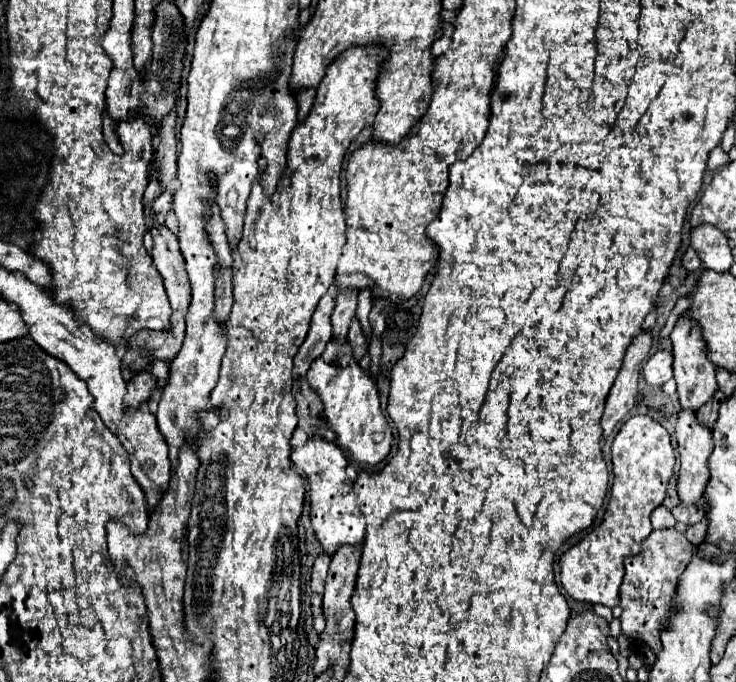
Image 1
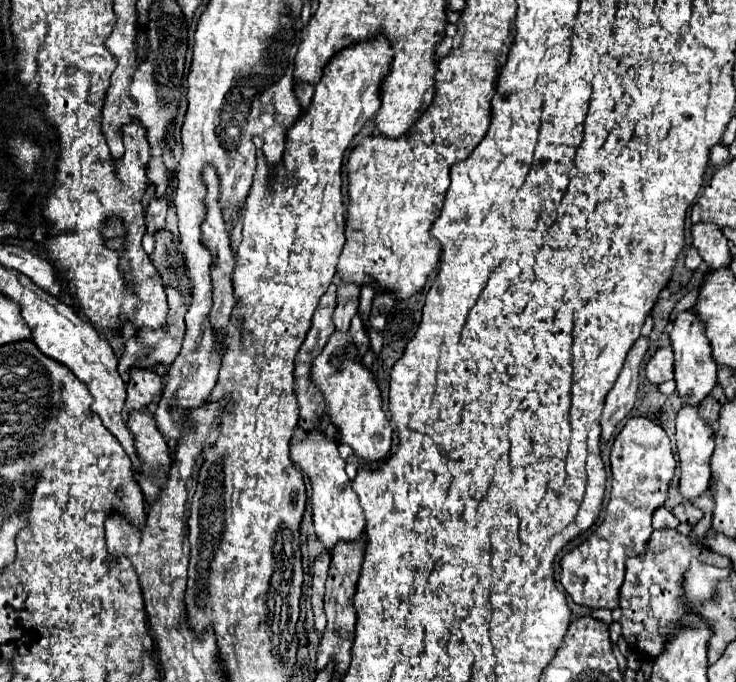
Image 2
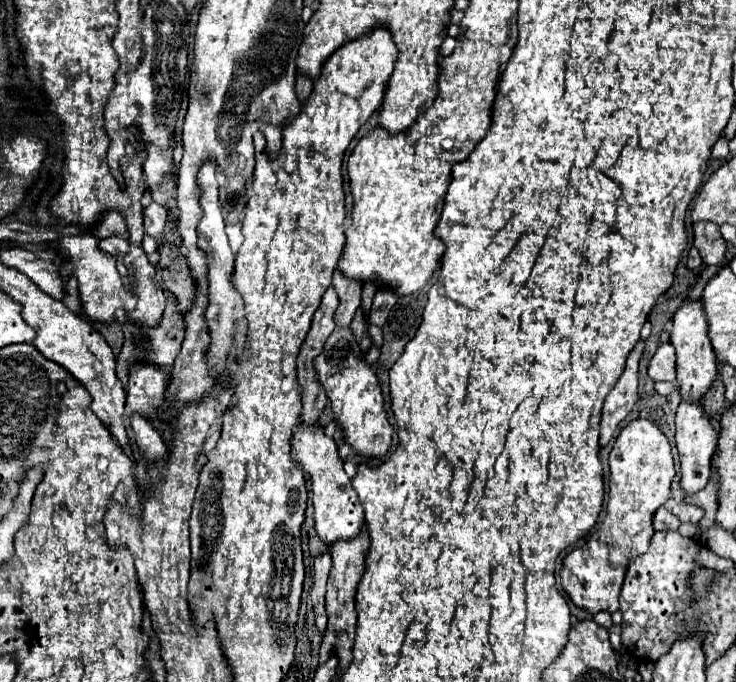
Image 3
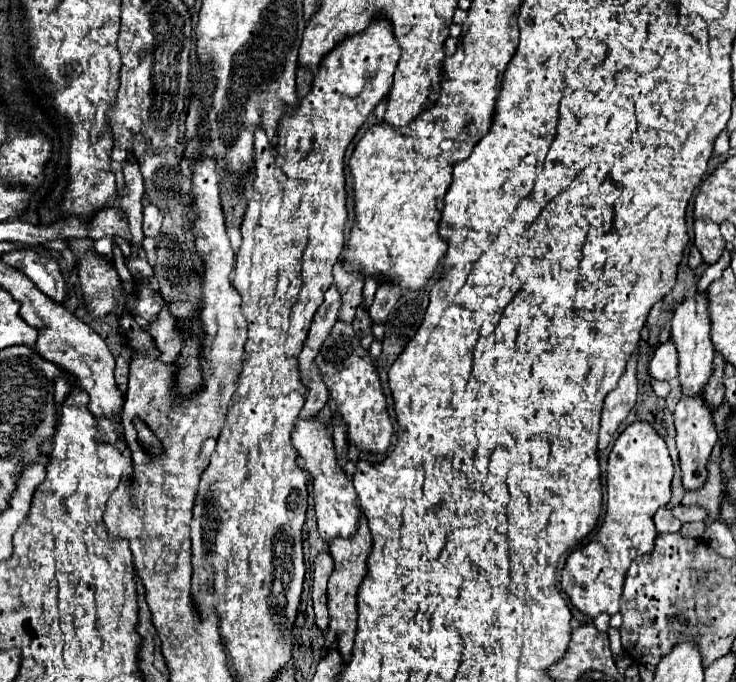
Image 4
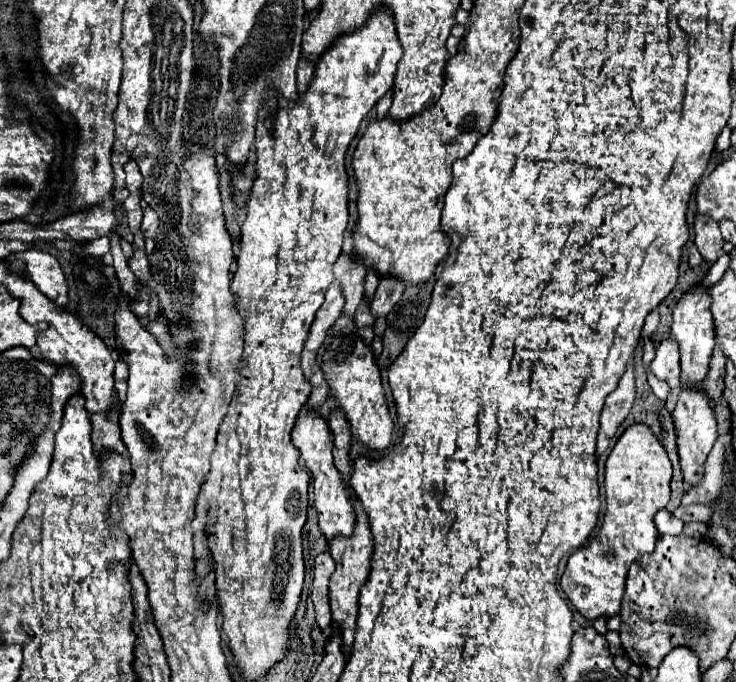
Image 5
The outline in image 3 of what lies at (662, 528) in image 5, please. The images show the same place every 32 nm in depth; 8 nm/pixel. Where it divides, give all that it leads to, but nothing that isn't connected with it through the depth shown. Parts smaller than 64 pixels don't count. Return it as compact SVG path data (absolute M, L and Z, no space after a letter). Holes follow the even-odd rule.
M660 506L652 518L652 524L654 524L654 530L678 530L680 520L672 512L668 512L664 506Z

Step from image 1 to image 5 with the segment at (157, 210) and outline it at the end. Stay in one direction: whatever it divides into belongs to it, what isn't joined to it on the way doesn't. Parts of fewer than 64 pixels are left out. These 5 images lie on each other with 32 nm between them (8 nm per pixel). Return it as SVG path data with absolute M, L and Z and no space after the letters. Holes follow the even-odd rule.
M146 206L144 208L144 220L142 220L142 234L146 238L154 238L158 234L158 228L160 228L160 216L156 214L154 208Z

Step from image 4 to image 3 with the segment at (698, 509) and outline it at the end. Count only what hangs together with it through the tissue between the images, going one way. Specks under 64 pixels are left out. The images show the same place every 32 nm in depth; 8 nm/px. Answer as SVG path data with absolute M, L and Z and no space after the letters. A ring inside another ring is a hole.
M678 504L678 506L674 506L672 508L672 514L680 520L680 522L698 522L702 516L704 516L704 512L700 510L700 508L696 508L696 506L690 506L690 504Z

